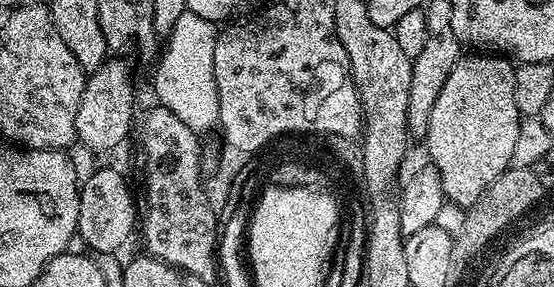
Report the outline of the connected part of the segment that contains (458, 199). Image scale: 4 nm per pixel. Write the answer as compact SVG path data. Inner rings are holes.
M499 54L464 55L453 66L453 74L449 74L433 114L429 116L429 126L425 143L427 152L431 155L430 163L439 172L444 197L455 204L460 204L463 210L470 209L479 203L479 197L486 192L502 172L512 167L513 150L517 147L517 134L521 119L517 110L517 98L513 98L513 82L515 81L516 65L510 59Z

